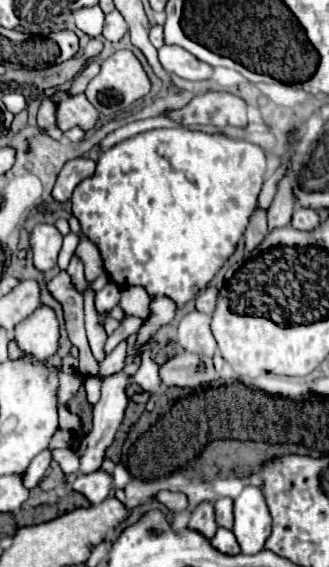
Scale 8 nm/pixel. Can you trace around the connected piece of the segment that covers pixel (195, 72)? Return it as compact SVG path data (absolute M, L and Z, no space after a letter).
M164 45L162 49L158 49L158 55L162 67L166 67L168 73L174 73L190 81L204 81L212 77L212 65L196 59L192 53L188 53L182 47Z

